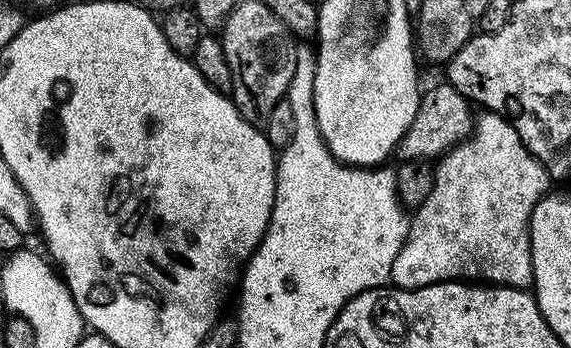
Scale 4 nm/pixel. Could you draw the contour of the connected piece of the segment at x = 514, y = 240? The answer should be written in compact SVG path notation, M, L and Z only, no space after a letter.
M483 112L474 122L473 130L464 141L458 142L449 153L443 153L440 160L433 166L434 186L424 203L416 209L410 222L410 230L405 243L400 247L400 255L396 255L396 263L392 263L390 281L400 289L419 289L435 285L441 281L460 281L473 279L478 283L491 285L507 285L510 289L529 290L534 283L532 271L532 255L530 254L530 216L538 200L547 192L548 174L539 161L524 147L520 135L506 122L499 113Z

